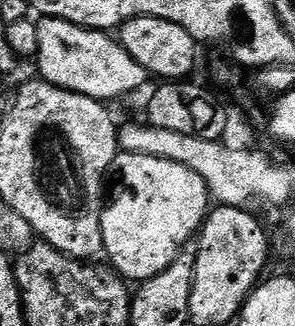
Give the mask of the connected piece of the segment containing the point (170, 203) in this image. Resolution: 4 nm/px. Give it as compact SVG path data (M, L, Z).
M121 152L111 170L111 189L101 207L104 253L107 258L109 254L116 273L130 283L140 284L166 270L184 251L181 249L189 237L191 242L200 231L211 209L209 189L191 168L155 156Z

